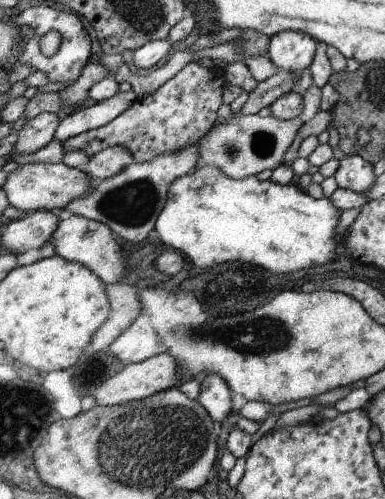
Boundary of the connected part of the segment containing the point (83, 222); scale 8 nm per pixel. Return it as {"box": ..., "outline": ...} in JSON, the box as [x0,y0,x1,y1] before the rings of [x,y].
{"box":[47,214,129,284],"outline":[[[70,214],[67,217],[63,217],[62,221],[59,222],[59,226],[57,226],[57,229],[53,232],[47,243],[55,245],[57,256],[64,257],[70,262],[85,264],[88,268],[92,268],[106,284],[120,283],[129,273],[123,248],[115,240],[112,228],[107,227],[107,225],[100,221]]]}

